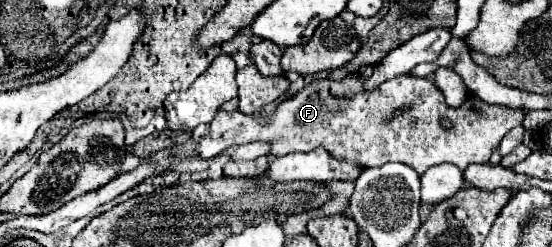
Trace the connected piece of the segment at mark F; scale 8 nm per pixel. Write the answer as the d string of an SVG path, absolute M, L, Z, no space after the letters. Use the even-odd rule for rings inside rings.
M364 72L348 74L346 78L340 80L340 88L332 88L332 80L312 80L306 88L302 88L296 96L278 100L276 108L272 112L258 112L258 114L242 114L240 110L226 112L218 110L214 120L210 122L210 132L202 136L196 146L194 146L194 156L208 160L214 158L216 154L224 152L230 146L236 144L248 144L248 142L268 142L270 144L270 154L272 156L286 156L290 152L310 152L318 146L328 150L328 154L336 160L346 160L346 162L358 162L362 168L370 166L382 166L386 162L402 162L412 166L418 174L424 174L430 166L436 164L456 164L460 170L466 170L470 164L486 164L492 150L498 146L502 136L516 128L522 126L526 118L526 110L520 108L508 108L508 106L498 106L498 104L486 104L482 102L476 94L468 94L462 106L450 108L446 100L442 98L442 92L430 78L418 78L412 74L402 74L392 80L382 82L374 90L364 88ZM416 120L420 124L418 130L410 130L408 122ZM442 120L450 120L450 128L442 126Z

